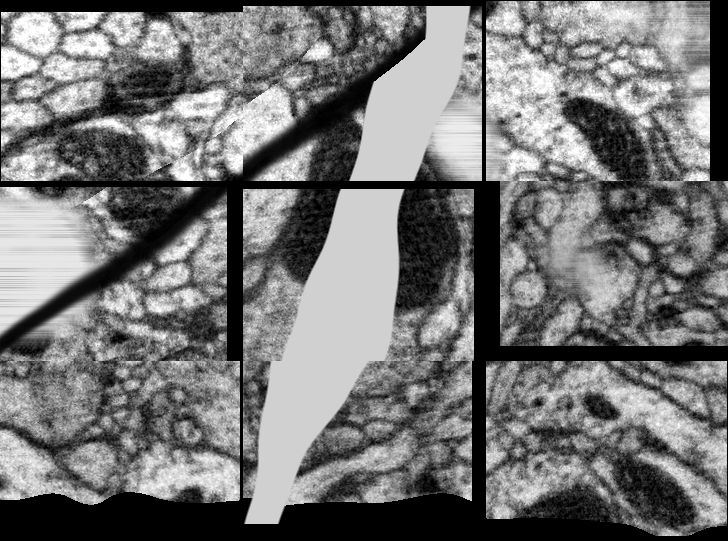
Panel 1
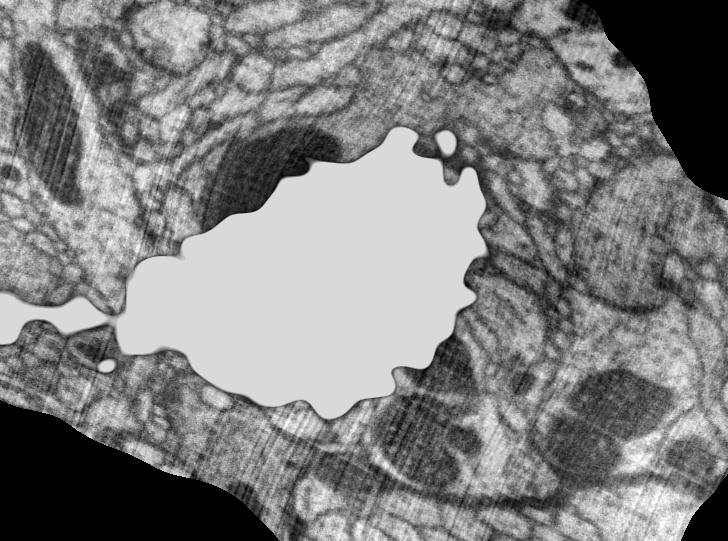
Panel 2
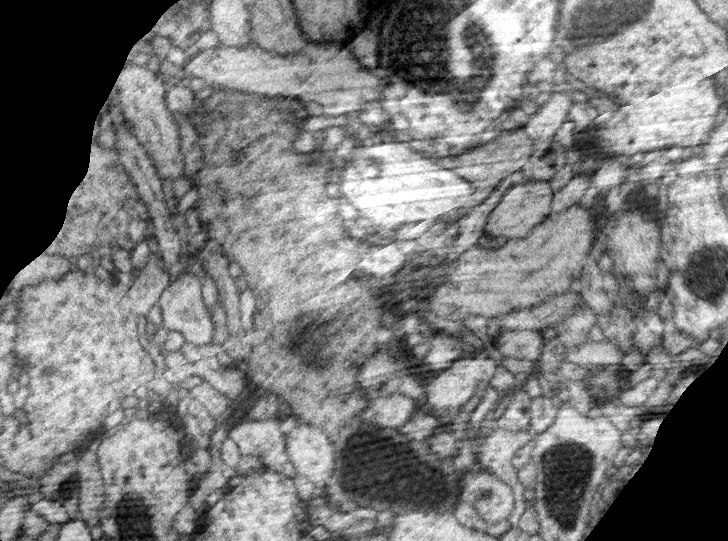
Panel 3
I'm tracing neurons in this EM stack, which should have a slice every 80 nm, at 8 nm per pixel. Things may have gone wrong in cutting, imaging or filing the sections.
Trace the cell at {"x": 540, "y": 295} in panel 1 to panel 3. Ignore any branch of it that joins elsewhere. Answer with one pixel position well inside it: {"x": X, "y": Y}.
{"x": 312, "y": 452}

